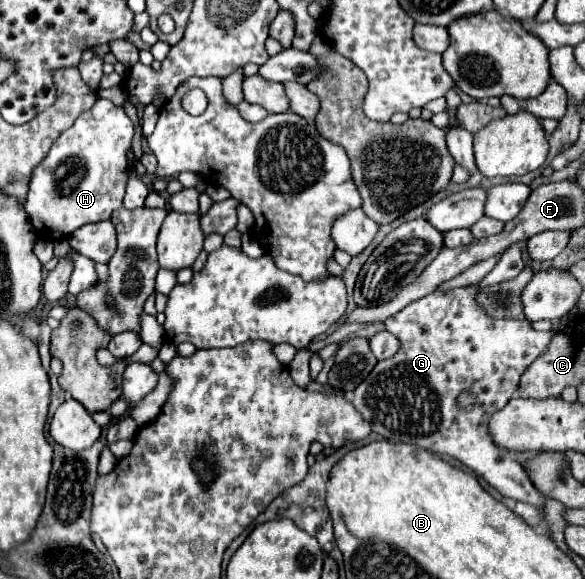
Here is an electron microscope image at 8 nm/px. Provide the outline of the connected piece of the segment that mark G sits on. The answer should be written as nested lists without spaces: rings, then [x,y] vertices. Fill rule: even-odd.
[[[526,242],[512,244],[502,254],[502,260],[494,266],[492,272],[484,276],[480,284],[466,286],[466,288],[462,286],[462,288],[446,290],[446,292],[436,290],[408,304],[394,316],[390,316],[384,324],[386,324],[386,330],[400,340],[400,350],[392,358],[380,360],[374,366],[372,374],[368,374],[368,378],[364,378],[364,382],[360,382],[360,386],[354,390],[352,404],[372,424],[372,432],[384,436],[386,440],[406,442],[418,448],[426,448],[434,454],[448,454],[460,460],[462,464],[466,464],[468,468],[472,468],[500,494],[514,498],[514,500],[530,502],[536,508],[542,508],[544,498],[530,482],[524,466],[518,464],[508,450],[498,448],[490,440],[488,420],[494,412],[504,408],[506,402],[512,398],[512,394],[518,388],[520,376],[546,350],[548,342],[552,340],[552,332],[536,332],[532,330],[528,320],[492,318],[484,314],[484,308],[476,302],[480,290],[484,290],[486,286],[502,282],[502,280],[510,280],[522,272],[524,246]]]

